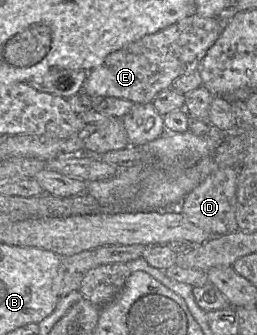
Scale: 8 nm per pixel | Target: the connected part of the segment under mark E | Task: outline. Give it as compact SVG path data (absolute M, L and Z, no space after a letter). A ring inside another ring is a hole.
M192 16L156 33L146 35L122 49L109 54L102 64L89 71L81 92L89 97L121 98L129 100L133 104L150 103L158 93L170 88L174 80L178 77L191 74L197 70L201 60L221 35L225 22L226 18L222 17L204 18Z

